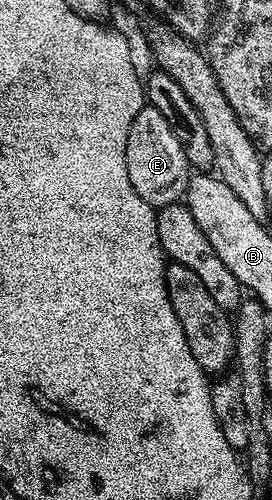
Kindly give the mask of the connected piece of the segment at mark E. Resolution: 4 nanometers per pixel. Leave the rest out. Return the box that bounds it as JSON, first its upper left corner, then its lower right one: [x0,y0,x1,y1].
[126,107,190,207]

